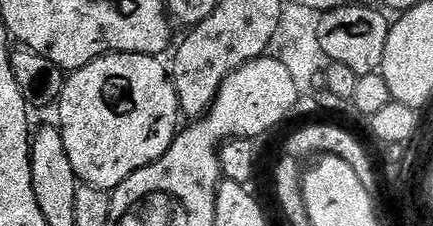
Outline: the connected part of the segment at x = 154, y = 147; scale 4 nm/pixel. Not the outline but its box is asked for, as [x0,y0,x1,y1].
[56,54,180,192]

